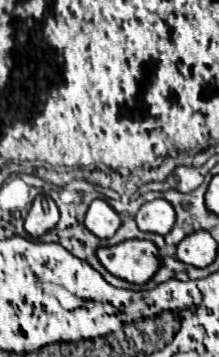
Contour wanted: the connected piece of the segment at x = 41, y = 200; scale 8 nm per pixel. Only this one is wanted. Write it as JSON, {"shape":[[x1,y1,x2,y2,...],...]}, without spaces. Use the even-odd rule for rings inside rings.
{"shape":[[46,194,36,196,34,202,32,202,32,208,26,216,26,224,24,224,26,232,32,238,40,238,46,232,50,232,56,224,58,224,58,206,56,206,56,202]]}

